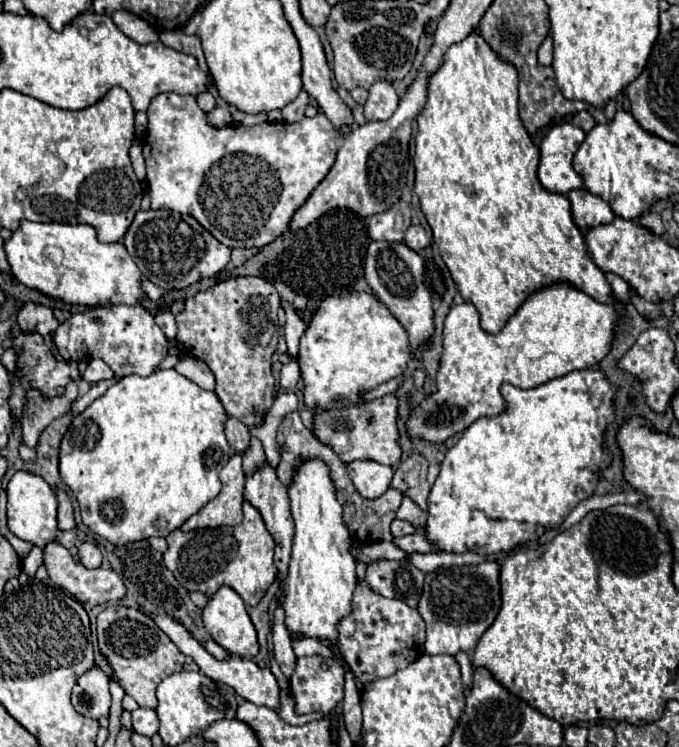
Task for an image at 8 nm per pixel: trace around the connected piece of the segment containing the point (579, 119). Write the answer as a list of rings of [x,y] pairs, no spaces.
[[[580,111],[580,113],[576,113],[574,117],[572,117],[572,123],[576,125],[576,127],[580,127],[580,129],[584,129],[586,133],[596,125],[596,121],[594,121],[594,117],[588,113],[588,111]]]

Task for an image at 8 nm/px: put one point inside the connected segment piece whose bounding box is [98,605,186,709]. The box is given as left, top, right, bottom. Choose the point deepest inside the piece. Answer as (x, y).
(140, 655)

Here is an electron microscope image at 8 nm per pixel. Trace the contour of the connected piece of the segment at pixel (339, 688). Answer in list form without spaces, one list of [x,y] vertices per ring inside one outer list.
[[[322,655],[300,657],[298,659],[298,673],[290,677],[290,689],[296,699],[296,715],[308,713],[330,713],[344,697],[344,667],[332,659]]]

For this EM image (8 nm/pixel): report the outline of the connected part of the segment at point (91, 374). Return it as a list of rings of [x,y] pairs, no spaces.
[[[92,359],[88,363],[88,369],[82,373],[82,379],[92,383],[92,385],[98,381],[104,381],[104,379],[112,379],[112,377],[114,377],[112,369],[102,359]]]

